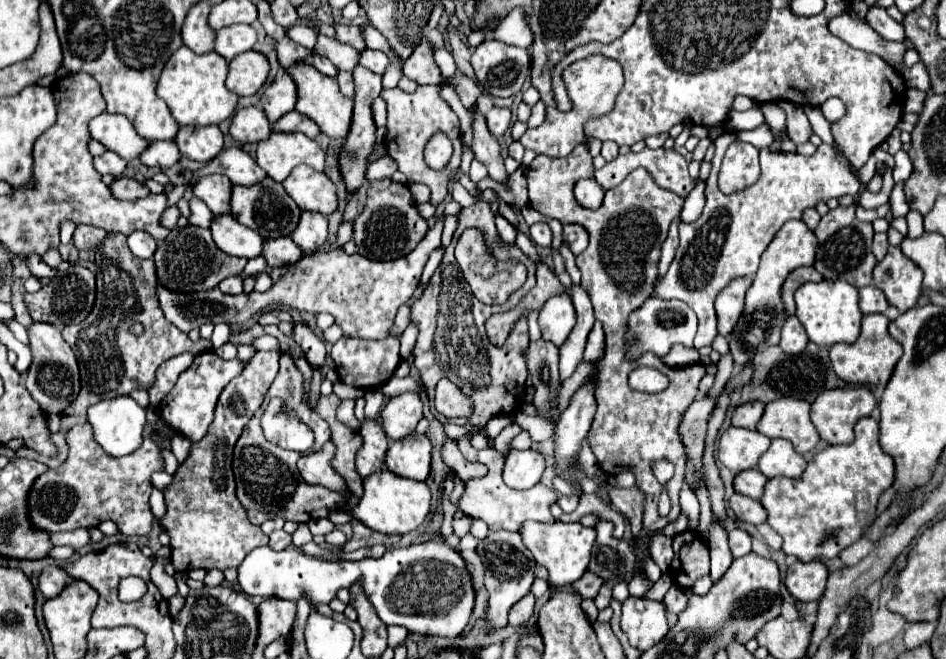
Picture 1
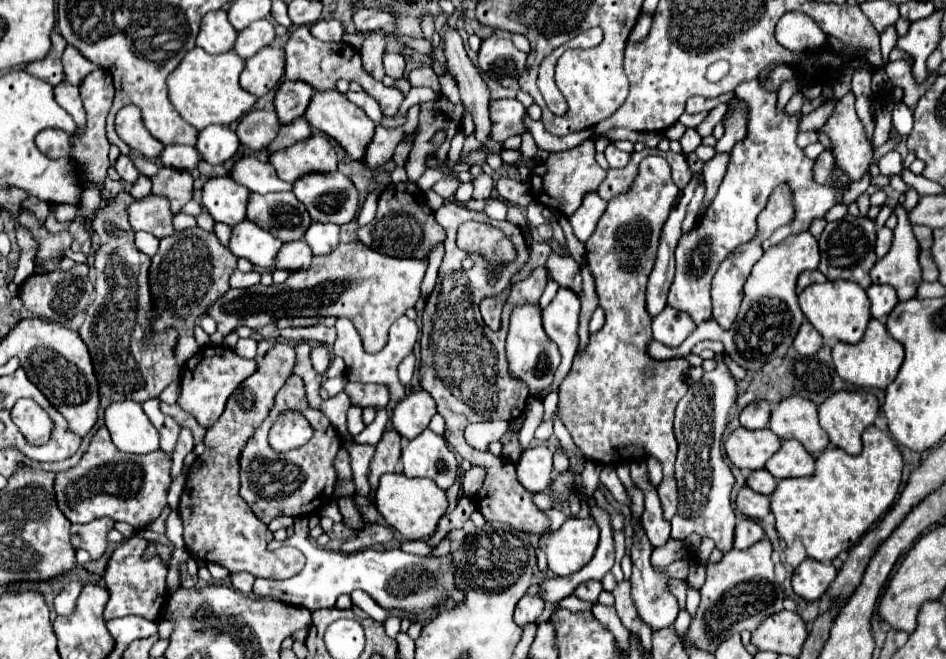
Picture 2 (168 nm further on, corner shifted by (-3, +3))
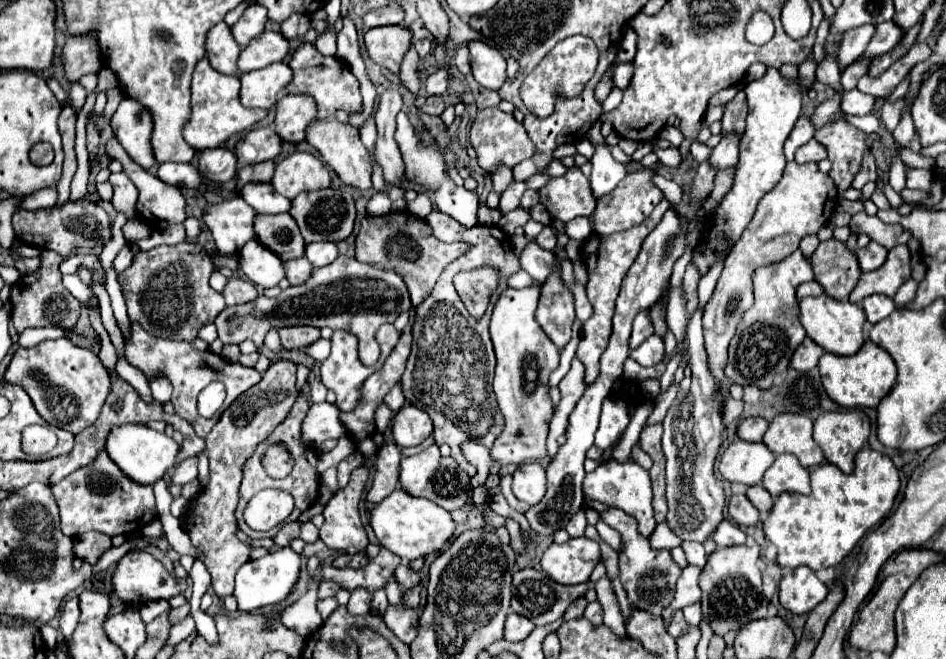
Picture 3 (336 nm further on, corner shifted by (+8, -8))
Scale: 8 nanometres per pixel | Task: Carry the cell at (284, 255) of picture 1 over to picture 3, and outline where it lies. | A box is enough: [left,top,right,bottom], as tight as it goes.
[284,257,314,285]

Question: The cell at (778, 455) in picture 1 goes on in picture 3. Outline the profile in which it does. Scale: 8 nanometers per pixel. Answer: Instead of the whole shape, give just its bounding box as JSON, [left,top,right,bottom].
[762,455,810,497]

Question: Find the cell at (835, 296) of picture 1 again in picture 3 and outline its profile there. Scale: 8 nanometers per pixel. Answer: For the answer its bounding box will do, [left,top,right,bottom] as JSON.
[800,295,866,355]

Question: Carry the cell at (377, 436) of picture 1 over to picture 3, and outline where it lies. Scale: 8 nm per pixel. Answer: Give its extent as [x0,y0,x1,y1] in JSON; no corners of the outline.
[366,443,402,505]

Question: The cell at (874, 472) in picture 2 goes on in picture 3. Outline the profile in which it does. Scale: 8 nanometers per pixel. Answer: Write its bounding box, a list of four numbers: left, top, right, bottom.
[764,447,900,571]

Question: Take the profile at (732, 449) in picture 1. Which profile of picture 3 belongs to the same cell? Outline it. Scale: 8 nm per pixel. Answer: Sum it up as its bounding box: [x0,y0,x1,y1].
[720,439,776,487]

